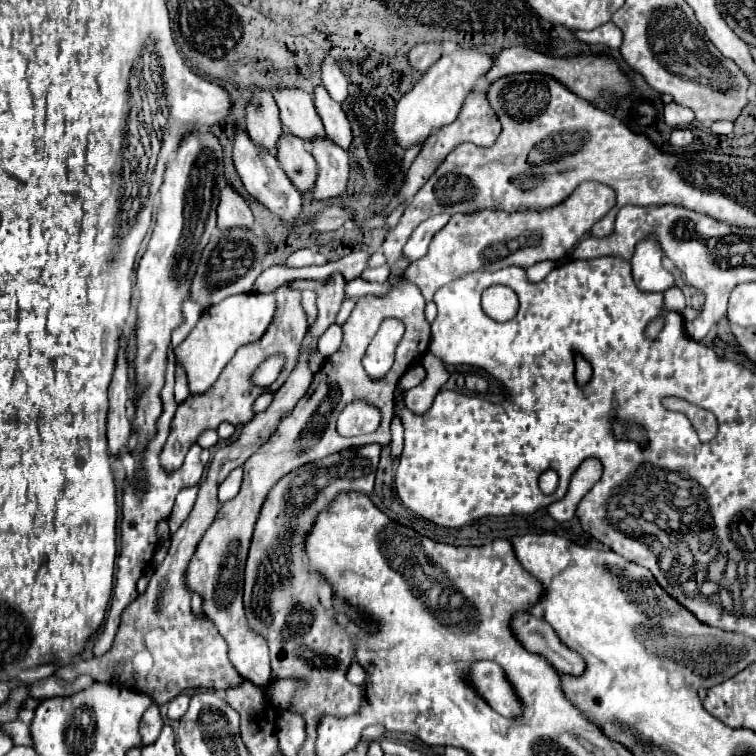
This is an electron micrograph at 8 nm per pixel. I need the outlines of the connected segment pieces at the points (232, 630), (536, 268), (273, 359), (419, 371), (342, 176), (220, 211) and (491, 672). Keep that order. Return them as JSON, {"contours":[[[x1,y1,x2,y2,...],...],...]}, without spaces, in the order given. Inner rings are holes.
{"contours":[[[399,281,393,285,393,289,385,297,361,297,351,311,351,317,343,325,345,339,341,349,327,357,321,371,313,377,313,383,307,391,307,397,297,403,297,407,279,423,277,431,269,437,261,449,257,449,249,461,243,465,243,485,235,499,221,505,213,525,201,539,189,569,187,569,187,583,193,593,199,593,203,597,203,611,209,613,209,619,219,627,219,633,229,645,229,659,237,667,239,675,249,679,251,683,257,683,265,687,271,681,271,667,269,667,269,649,261,635,257,635,245,617,243,609,243,579,245,579,245,561,253,537,253,529,257,523,257,517,261,513,261,507,267,499,267,493,271,487,285,477,289,471,297,469,299,465,319,461,323,457,329,457,333,453,341,453,343,449,351,447,363,447,377,443,381,447,387,447,391,443,391,417,393,417,393,393,397,379,403,375,403,371,409,365,415,365,429,347,431,331,429,323,423,315,425,299,417,285],[387,317,397,317,405,323,405,335,397,347,395,363,389,369,389,373,383,379,369,379,365,373,361,359,365,355,367,345,371,343,375,331,379,329,381,321],[355,399,363,399,369,405,377,407,381,411,381,425,375,433,363,435,363,437,351,437,345,439,335,431,335,421,339,413]],[[551,261,535,263,533,267,527,269,527,279,529,279,529,283,539,283,539,281,541,281,553,267,555,267,555,263,551,263]],[[271,355,257,369,257,375,255,375,253,383,257,383,257,385,269,385,269,383,273,383,277,379,279,371,281,371,281,363,285,363,285,359,281,359,281,355]],[[417,363,415,367,409,367,409,371,405,371,405,375,401,377,401,387,411,389,411,387,419,385,423,379,425,379,425,369,423,369,423,365]],[[325,139,325,143,311,143,311,153,319,167,319,179,317,187,313,187,313,197,317,201,329,201,343,195,349,179,347,153,329,139]],[[229,183,221,189,221,201,217,207,217,227,253,227,253,215,245,197,241,197]],[[481,661,471,667,471,681,479,695,503,717,519,717,523,713,521,701,509,683,505,671,493,661]]]}

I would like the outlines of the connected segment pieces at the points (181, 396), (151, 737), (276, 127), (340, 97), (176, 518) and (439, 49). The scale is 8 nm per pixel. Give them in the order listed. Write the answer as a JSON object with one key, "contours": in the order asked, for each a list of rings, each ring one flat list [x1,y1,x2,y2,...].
{"contours":[[[177,365,177,383,175,383,175,401,183,403,189,397,189,389,187,389,187,381,183,375,181,365]],[[151,705,145,711,145,715,141,719,141,725,139,725,143,745,151,745,153,741,157,741,157,737,161,733,161,727,163,727,163,721,161,721,161,715,159,715,159,707]],[[253,91,253,101,247,105,245,127,255,145,267,149,271,155,277,155,277,141,283,135,283,125,271,93]],[[325,59,321,71,323,71,323,85,329,91,329,95,337,103,343,103,347,99,347,95,349,95,349,91,347,91,347,85,349,85,347,77,341,73,341,69,337,67,337,63,333,59]],[[189,487,185,491,181,491,177,495,177,501,175,501,175,507,173,507,173,513,169,515,169,527,171,527,171,533,175,533,181,523,187,519,187,515,191,513,193,505,195,505,195,497,197,497,197,487]],[[431,41,431,43,419,43,409,51,409,63,417,71,427,71,443,53,443,43]]]}

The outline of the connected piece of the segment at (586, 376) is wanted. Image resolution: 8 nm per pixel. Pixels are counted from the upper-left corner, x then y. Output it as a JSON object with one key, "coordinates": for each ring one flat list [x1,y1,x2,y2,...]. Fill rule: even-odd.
{"coordinates":[[575,353,575,367,577,367,575,371,577,383,587,383,591,379,591,365,579,353]]}

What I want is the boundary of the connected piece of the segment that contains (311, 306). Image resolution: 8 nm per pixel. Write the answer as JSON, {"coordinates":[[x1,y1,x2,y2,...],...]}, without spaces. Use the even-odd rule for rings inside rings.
{"coordinates":[[304,290,302,292,302,305,307,313,307,320,310,321,309,318,313,318,313,320,317,316,317,305,316,305,317,294,311,290]]}

